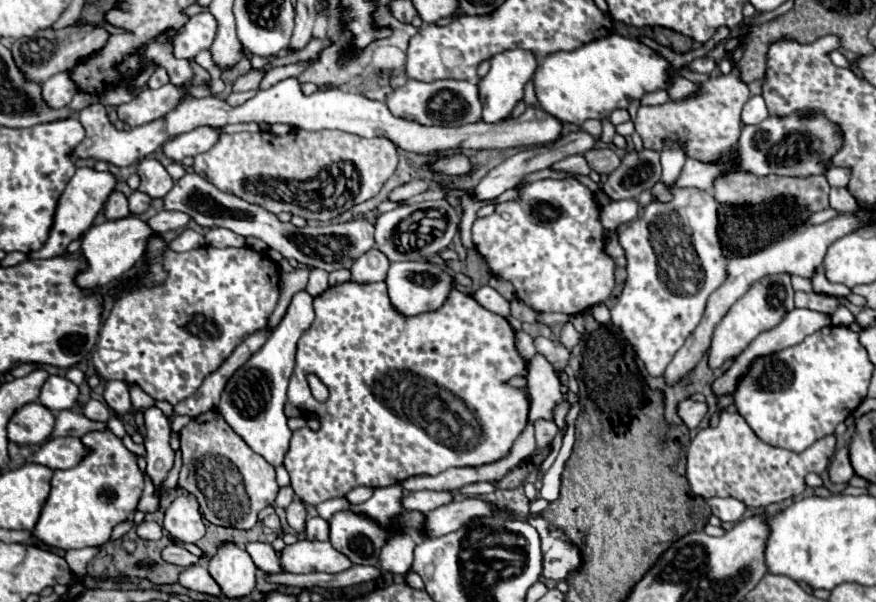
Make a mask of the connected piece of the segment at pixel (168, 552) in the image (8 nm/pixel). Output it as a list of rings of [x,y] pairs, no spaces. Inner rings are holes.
[[[168,545],[168,547],[162,551],[162,557],[164,557],[168,563],[180,565],[180,567],[190,567],[190,565],[194,565],[194,563],[200,561],[200,557],[192,555],[190,551],[186,551],[184,547],[178,547],[178,545]]]

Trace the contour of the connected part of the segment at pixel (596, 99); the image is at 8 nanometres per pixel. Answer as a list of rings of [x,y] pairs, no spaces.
[[[612,33],[604,39],[586,43],[582,47],[578,47],[576,51],[552,53],[550,57],[546,57],[538,65],[532,81],[534,81],[534,87],[536,87],[538,103],[546,113],[558,117],[558,121],[572,123],[572,125],[580,127],[586,119],[604,119],[614,109],[626,109],[632,101],[642,99],[644,93],[654,93],[654,91],[660,91],[660,89],[668,91],[670,79],[674,75],[680,75],[680,71],[674,69],[660,53],[646,47],[638,39],[628,39],[628,37]]]

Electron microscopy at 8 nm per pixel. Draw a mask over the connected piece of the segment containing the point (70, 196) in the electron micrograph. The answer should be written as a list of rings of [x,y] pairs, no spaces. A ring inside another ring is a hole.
[[[82,167],[82,169],[76,169],[74,177],[68,181],[60,201],[58,201],[58,209],[56,209],[56,215],[54,215],[54,225],[50,229],[50,235],[46,239],[46,245],[34,253],[30,253],[32,259],[50,259],[50,257],[58,257],[62,253],[66,253],[66,247],[74,241],[74,239],[80,239],[94,223],[96,215],[100,213],[100,209],[104,207],[104,201],[106,197],[114,191],[116,187],[116,181],[114,181],[114,175],[112,173],[98,173],[90,167]]]

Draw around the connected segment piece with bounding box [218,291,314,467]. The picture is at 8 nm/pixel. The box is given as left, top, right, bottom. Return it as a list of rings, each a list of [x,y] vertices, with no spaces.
[[[298,291],[282,321],[266,343],[262,345],[260,351],[256,351],[226,383],[226,389],[222,391],[222,399],[218,405],[220,415],[228,421],[228,425],[256,451],[260,453],[268,463],[282,465],[284,455],[290,449],[290,437],[292,431],[286,425],[286,415],[284,415],[284,403],[286,403],[286,387],[288,379],[294,371],[294,361],[296,361],[296,343],[302,337],[302,333],[312,325],[314,321],[314,307],[312,307],[314,297],[308,291]]]

